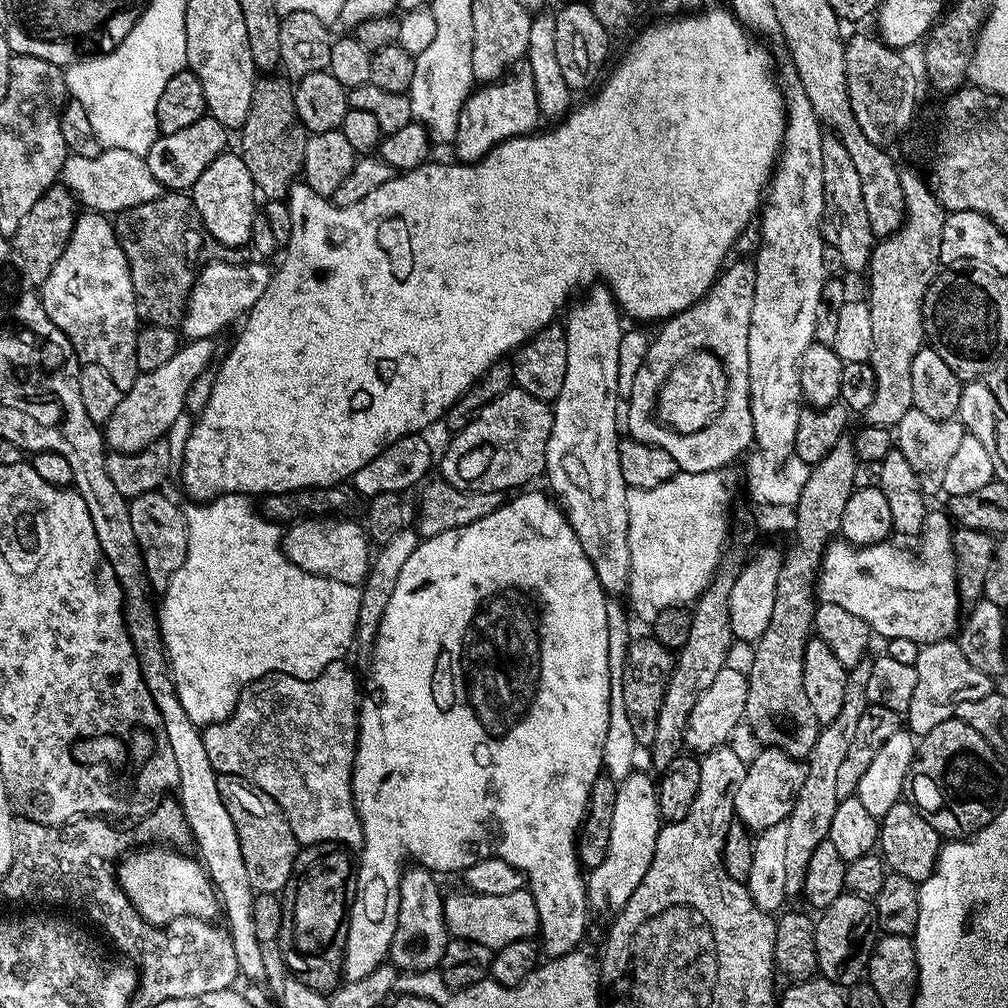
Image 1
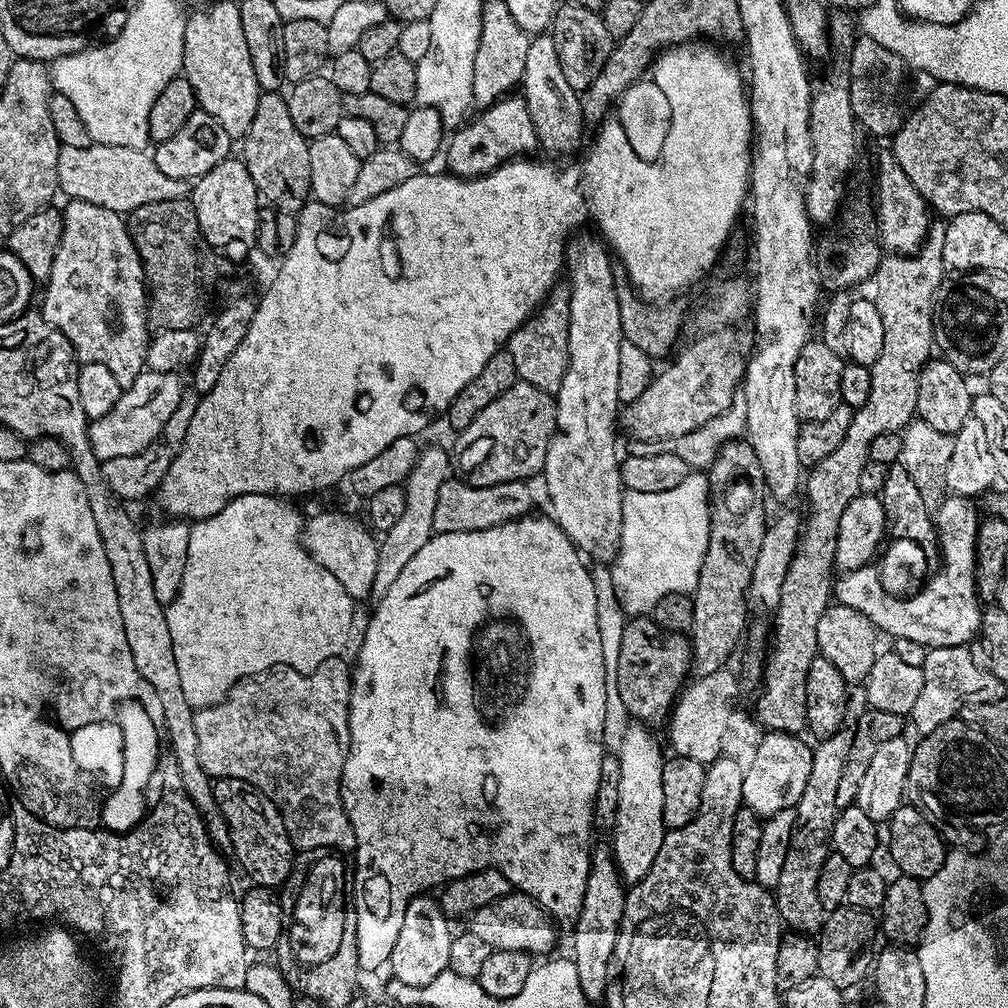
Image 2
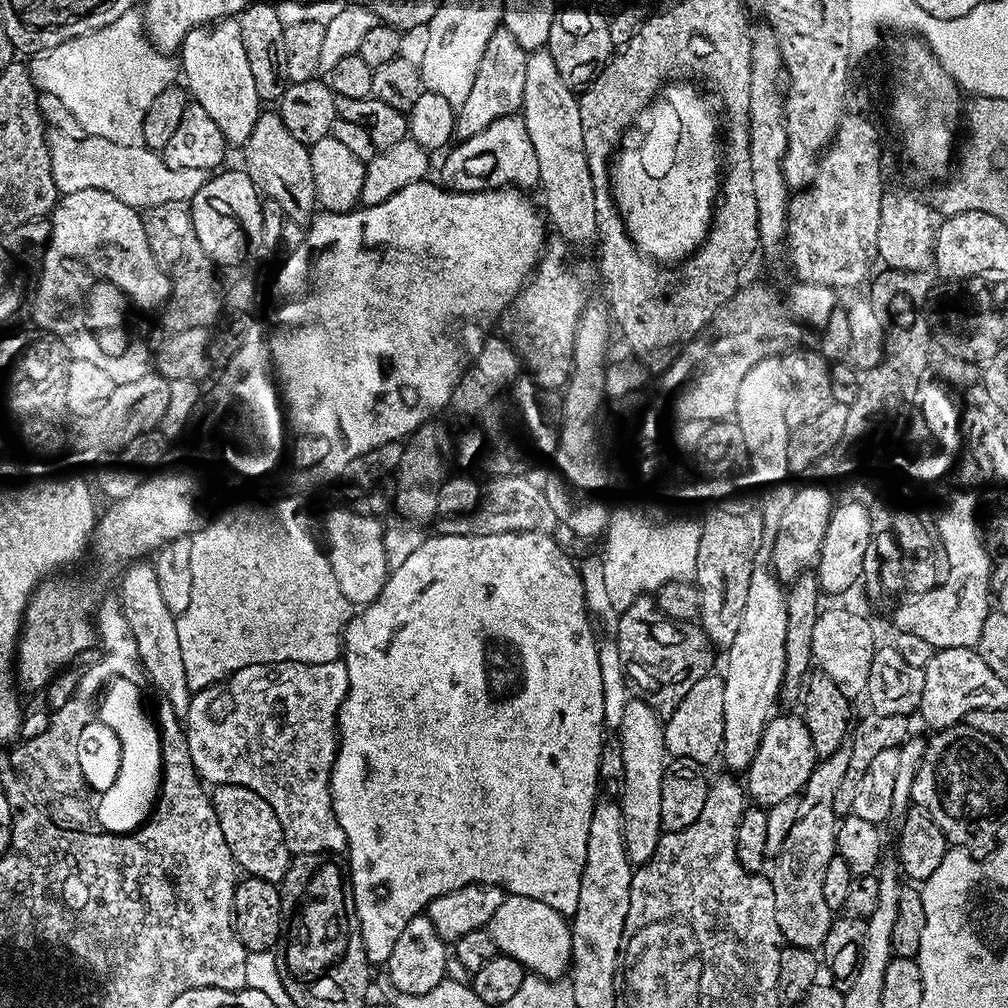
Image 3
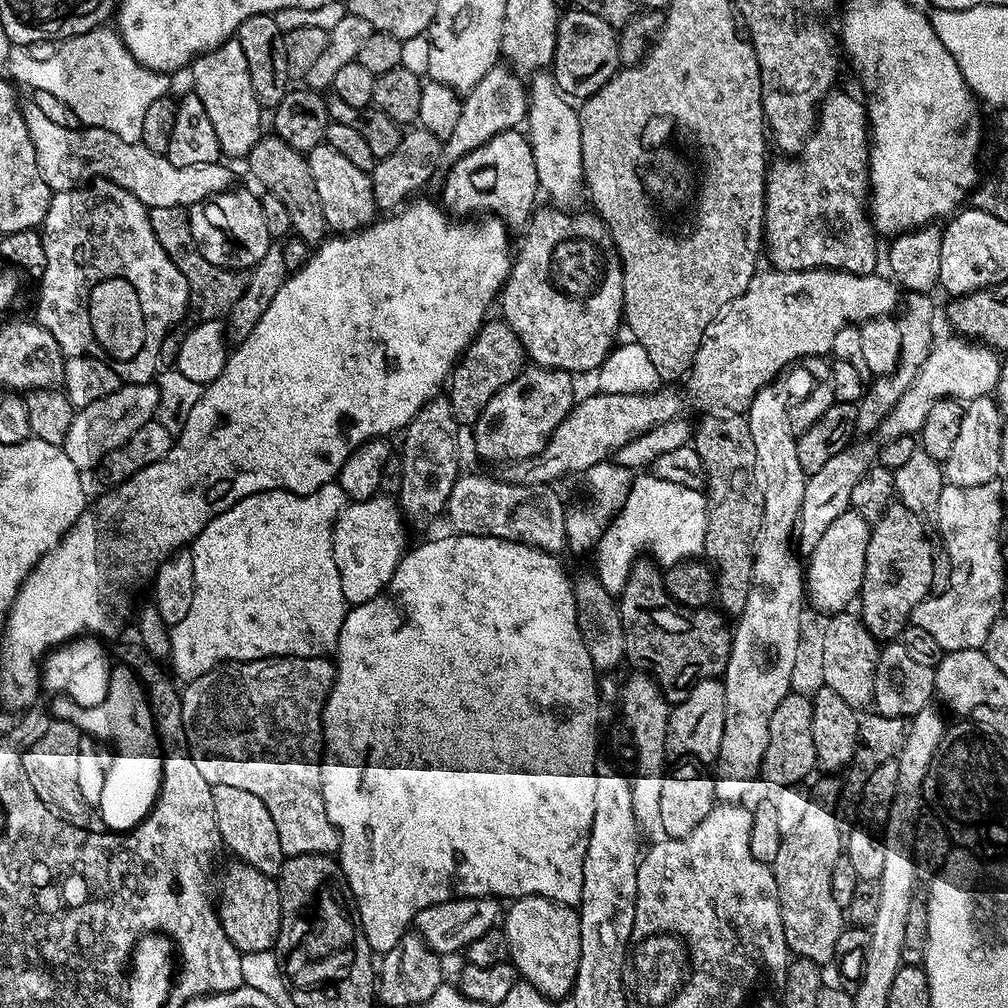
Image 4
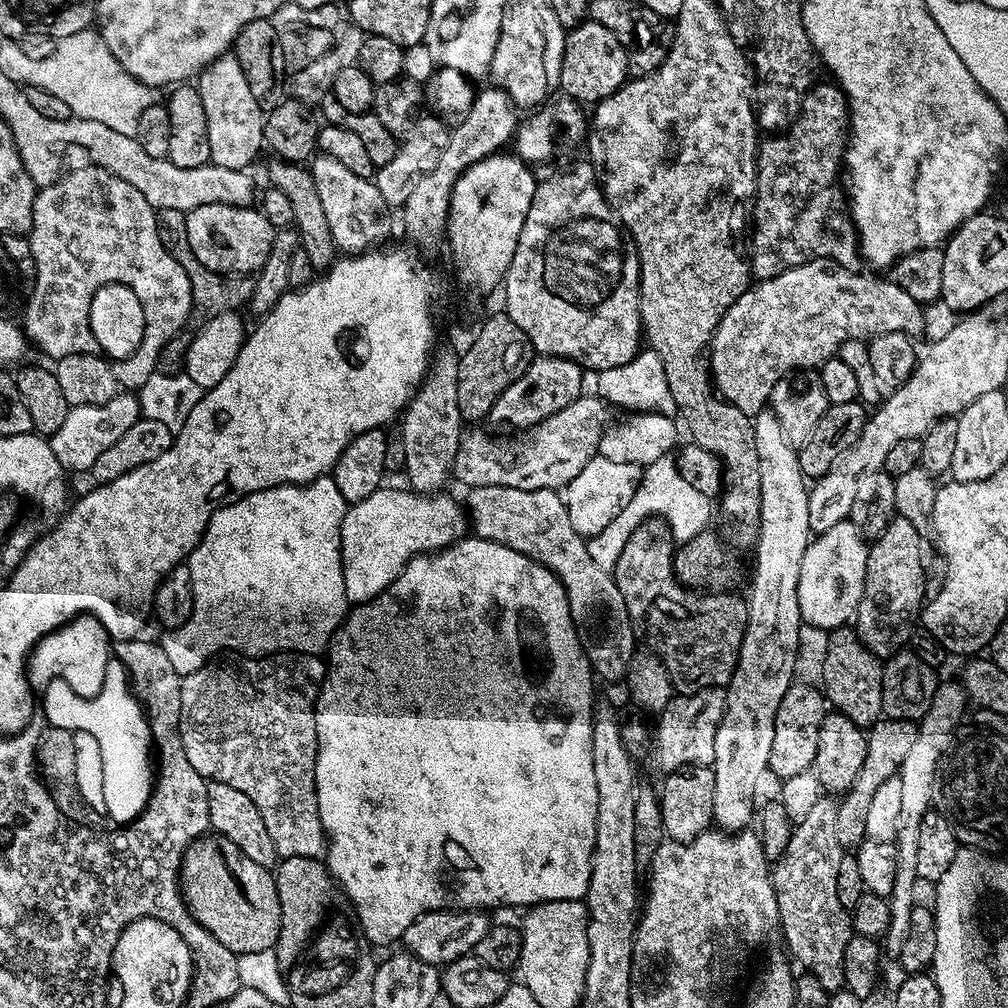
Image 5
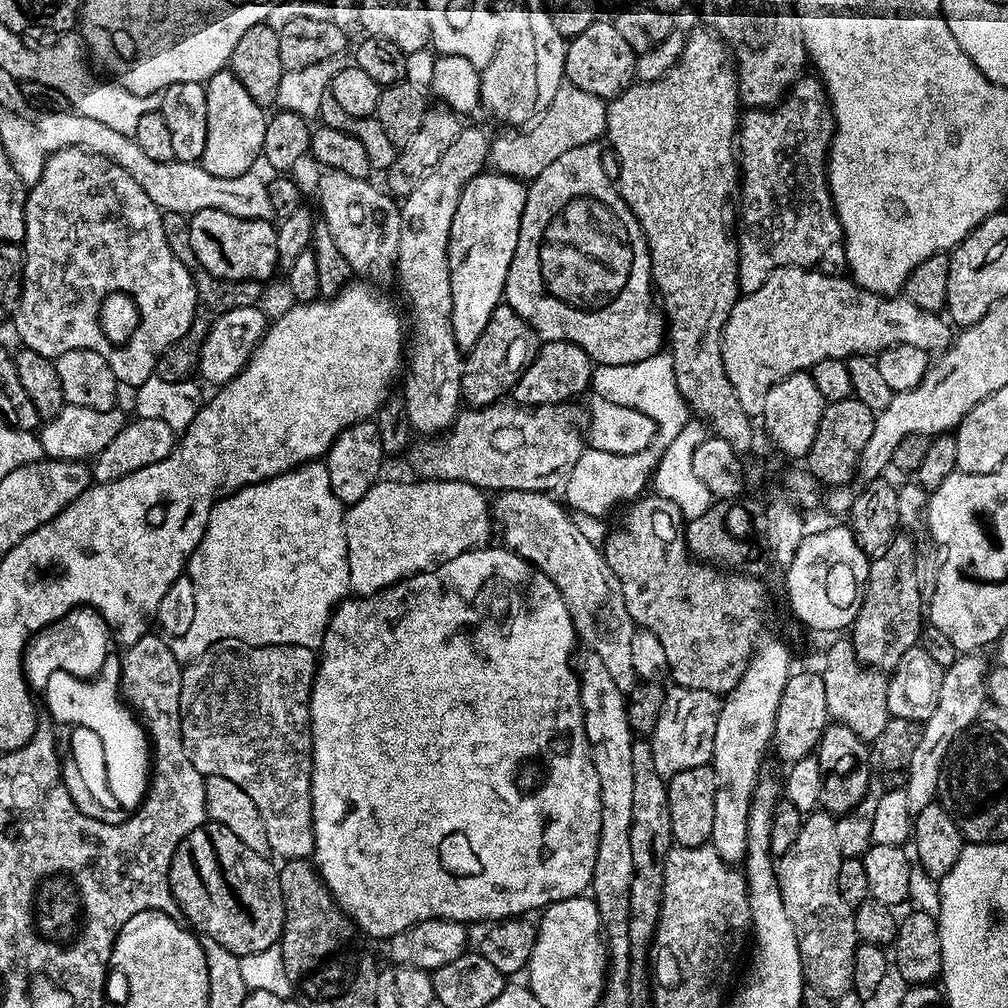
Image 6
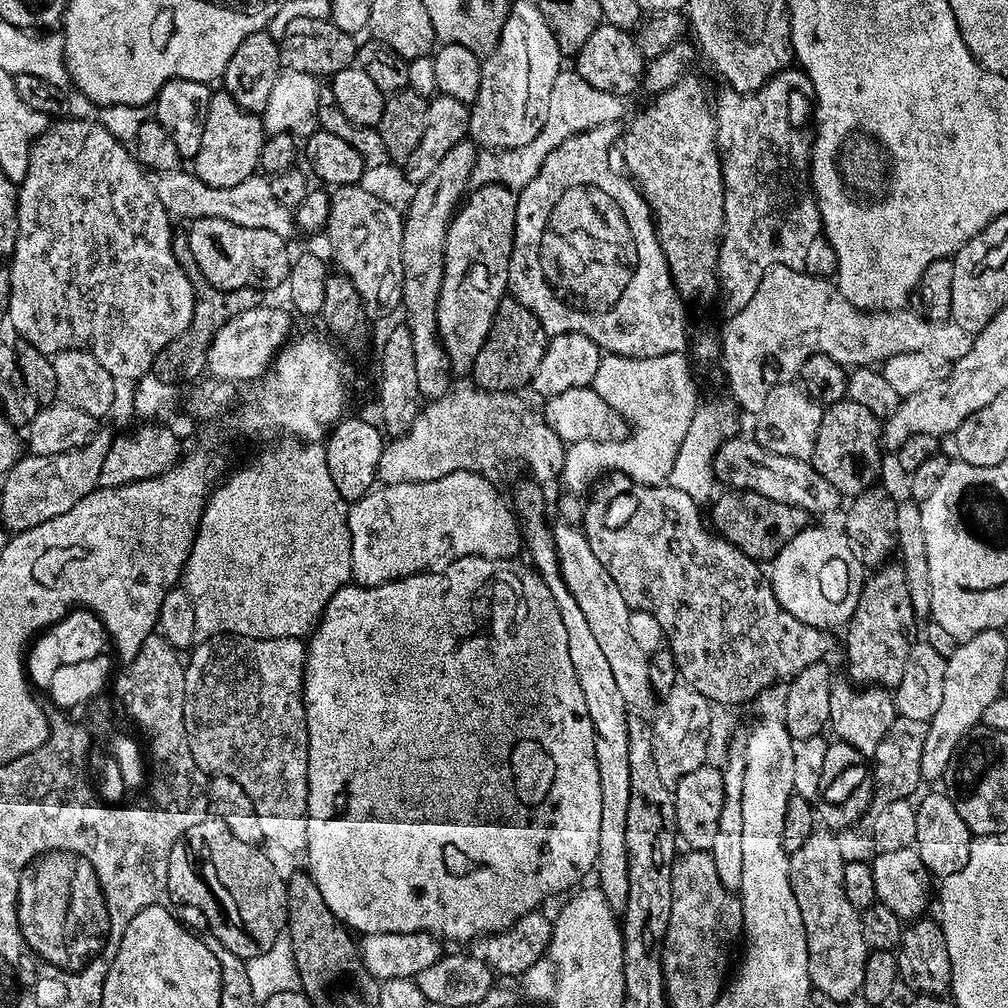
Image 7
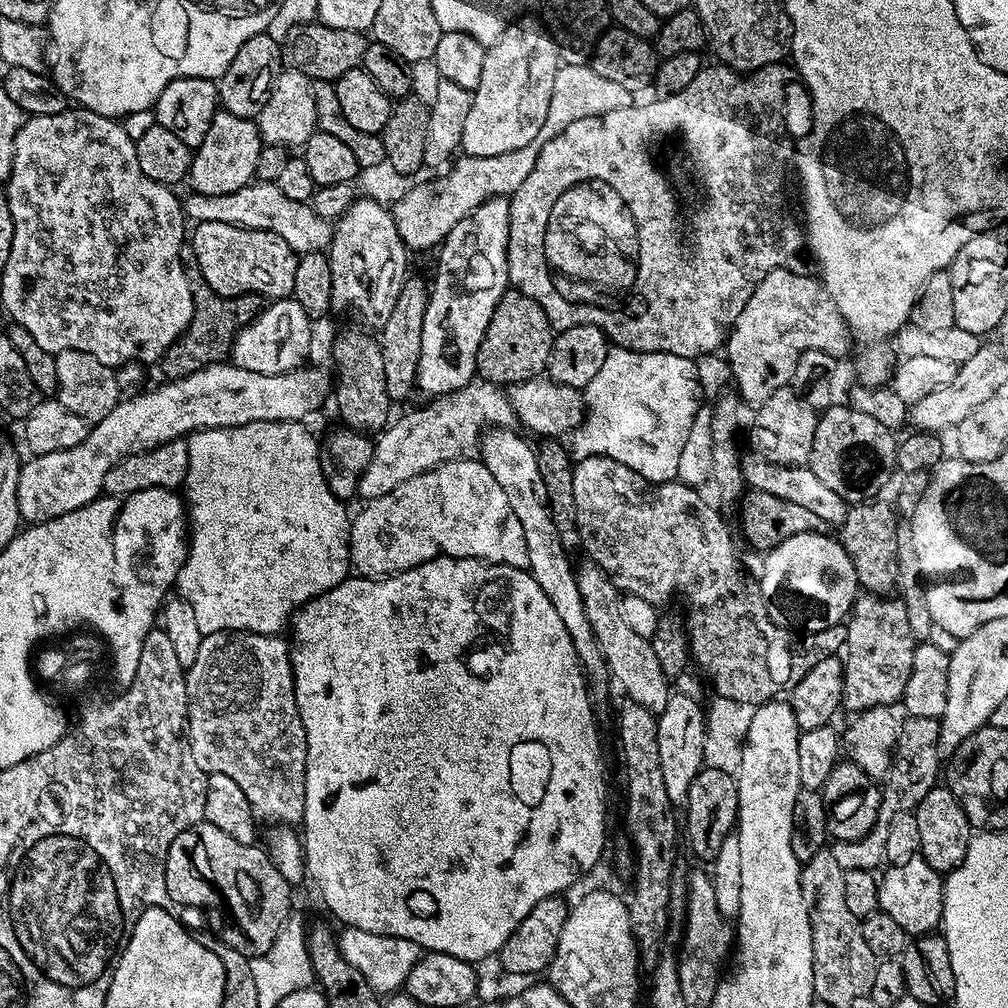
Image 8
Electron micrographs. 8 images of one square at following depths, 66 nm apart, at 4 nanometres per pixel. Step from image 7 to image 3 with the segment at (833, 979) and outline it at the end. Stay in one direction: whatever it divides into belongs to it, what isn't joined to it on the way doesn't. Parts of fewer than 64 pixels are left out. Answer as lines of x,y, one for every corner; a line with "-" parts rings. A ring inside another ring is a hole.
848,746
839,748
837,752
817,763
816,769
803,786
803,791
808,792
808,800
806,796
802,804
803,811
794,826
790,826
786,842
782,842
780,851
775,853
772,872
770,868
778,926
783,932
785,943
791,947
821,949
829,930
832,929
834,909
826,906
826,897
822,894
822,878
826,878
826,866
830,866
830,858
838,854
838,815
836,816
832,807
836,804
836,791
848,780
849,766

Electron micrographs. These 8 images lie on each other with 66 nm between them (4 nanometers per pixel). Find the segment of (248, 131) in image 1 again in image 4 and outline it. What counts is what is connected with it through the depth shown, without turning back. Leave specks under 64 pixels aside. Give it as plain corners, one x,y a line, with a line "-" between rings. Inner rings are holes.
264,134
248,153
246,163
248,163
249,170
252,171
253,178
261,184
260,188
272,192
286,206
292,223
291,231
295,235
300,236
309,246
319,245
329,235
330,229
326,222
326,214
322,214
322,198
318,198
318,189
314,187
314,174
310,174
310,166
305,153
294,150
275,134

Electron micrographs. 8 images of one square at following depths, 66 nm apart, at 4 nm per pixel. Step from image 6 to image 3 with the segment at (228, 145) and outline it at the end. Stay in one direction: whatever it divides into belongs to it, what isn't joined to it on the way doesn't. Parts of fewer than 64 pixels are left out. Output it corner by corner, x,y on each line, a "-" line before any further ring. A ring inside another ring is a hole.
225,18
192,28
178,49
178,68
183,79
188,79
186,88
191,99
214,118
229,145
243,146
261,118
262,101
254,86
250,61
246,59
238,19

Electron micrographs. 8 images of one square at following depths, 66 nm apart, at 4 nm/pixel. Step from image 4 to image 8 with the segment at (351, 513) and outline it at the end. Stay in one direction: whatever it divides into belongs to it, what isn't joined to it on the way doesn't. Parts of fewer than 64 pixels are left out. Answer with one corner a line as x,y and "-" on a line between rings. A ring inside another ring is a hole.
479,458
447,461
402,482
377,500
367,501
363,507
351,517
348,534
350,564
359,575
394,576
439,556
528,567
522,526
514,518
502,486
494,482
494,474

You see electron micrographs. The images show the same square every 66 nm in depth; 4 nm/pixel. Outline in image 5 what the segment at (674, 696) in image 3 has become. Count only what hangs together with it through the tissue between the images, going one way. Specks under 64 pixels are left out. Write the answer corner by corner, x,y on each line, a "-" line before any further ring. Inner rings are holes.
653,518
640,524
634,534
630,534
626,546
622,546
622,554
616,563
614,575
618,590
622,590
622,602
626,602
633,629
664,664
677,693
694,693
706,688
723,689
732,683
732,675
736,673
736,663
748,621
748,605
741,597
739,600
738,597
731,596
731,591
728,590
710,593
685,588
676,579
672,569
673,551
672,534
663,520

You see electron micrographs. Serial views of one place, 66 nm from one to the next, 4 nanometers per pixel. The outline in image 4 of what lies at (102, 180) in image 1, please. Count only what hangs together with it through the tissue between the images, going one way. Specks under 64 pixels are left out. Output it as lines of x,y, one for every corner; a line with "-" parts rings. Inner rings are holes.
31,102
23,105
22,115
30,134
30,142
34,146
38,170
54,194
68,192
93,178
99,178
122,186
134,194
134,198
141,200
147,209
166,206
187,209
210,195
229,191
233,187
232,172
224,162
206,162
206,166
179,168
169,162
167,155
154,154
141,143
122,142
122,138
118,138
118,134
110,134
110,130
87,126
57,126
49,122
38,111
38,106

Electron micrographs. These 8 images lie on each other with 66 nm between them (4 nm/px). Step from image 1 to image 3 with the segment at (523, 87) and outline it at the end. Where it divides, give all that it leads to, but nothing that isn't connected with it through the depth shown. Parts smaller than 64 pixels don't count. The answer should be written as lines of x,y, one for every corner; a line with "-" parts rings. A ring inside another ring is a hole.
519,115
514,116
503,116
498,118
498,122
492,122
486,130
482,130
482,134
474,134
474,138
468,138
461,140
455,146
449,147
446,154
448,157
444,160
444,165
440,168
440,177
438,177
439,183
443,187
454,191
454,192
495,192
498,188
507,188
509,186
515,186
520,190
529,190
528,188
535,189
540,183
540,171
538,170
538,154
534,152
534,142
530,140
530,134
527,133
526,126
524,125
523,119

